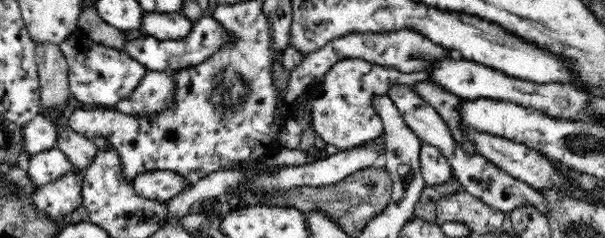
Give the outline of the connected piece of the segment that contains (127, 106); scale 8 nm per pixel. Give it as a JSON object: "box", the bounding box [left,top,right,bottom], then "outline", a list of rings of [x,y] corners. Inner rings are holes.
{"box":[114,70,175,116],"outline":[[[148,70],[132,90],[114,109],[124,114],[147,116],[165,110],[175,98],[175,79],[172,71]]]}

